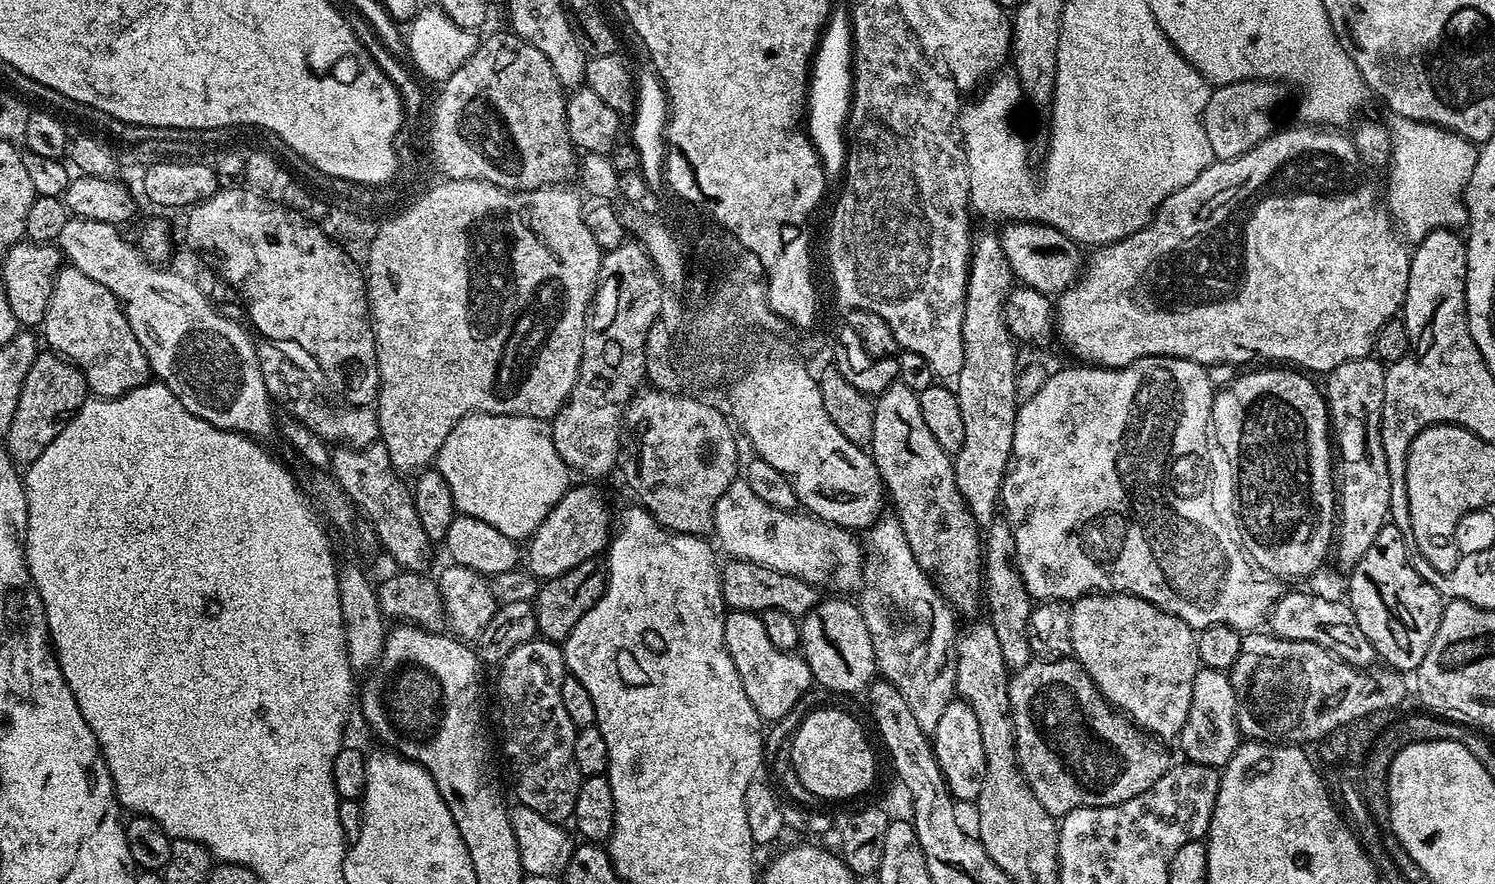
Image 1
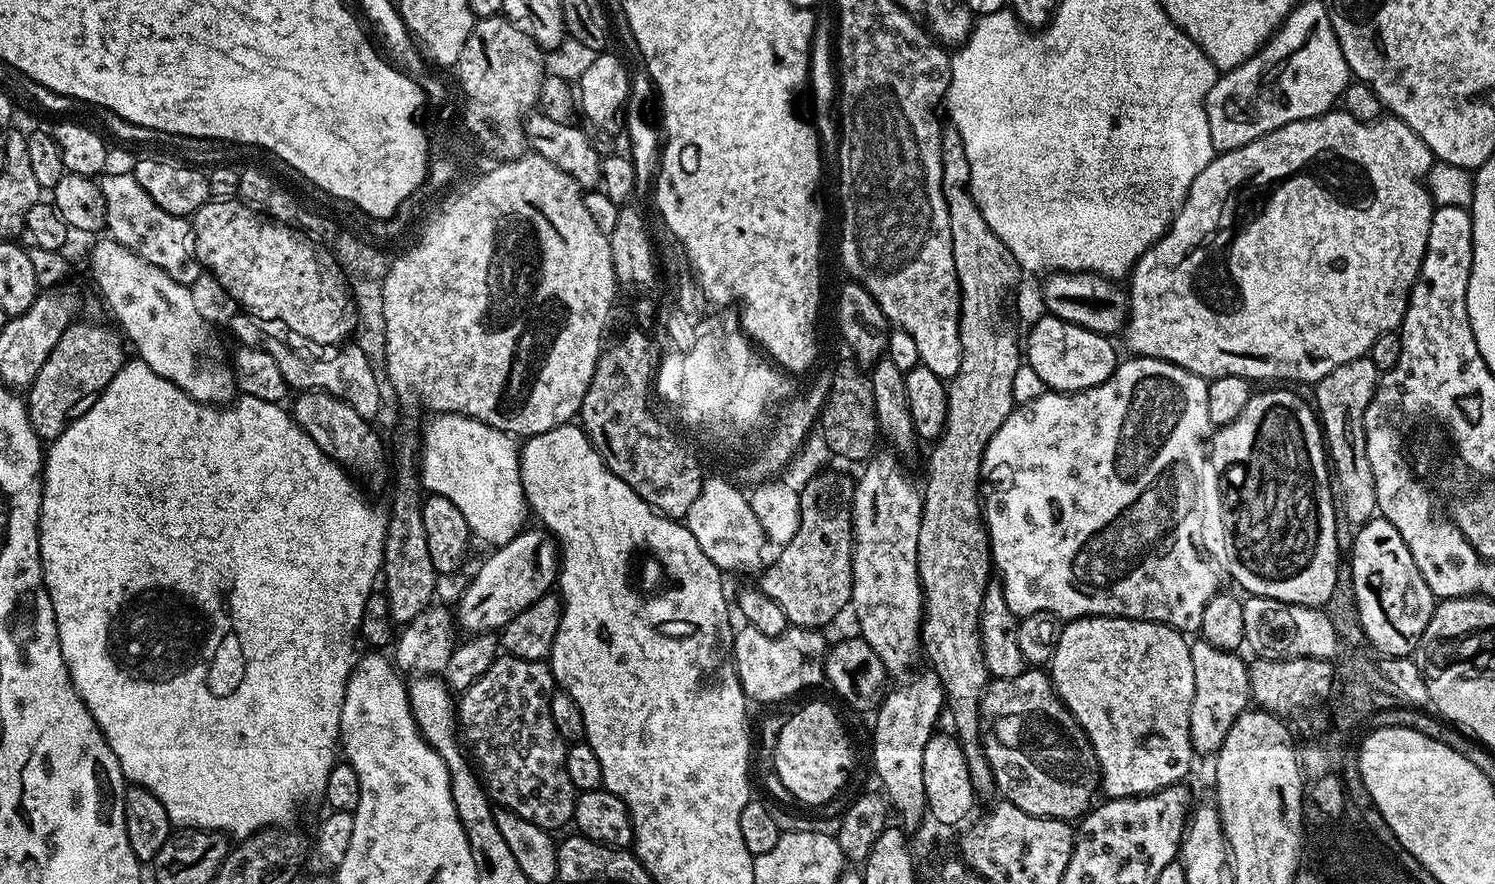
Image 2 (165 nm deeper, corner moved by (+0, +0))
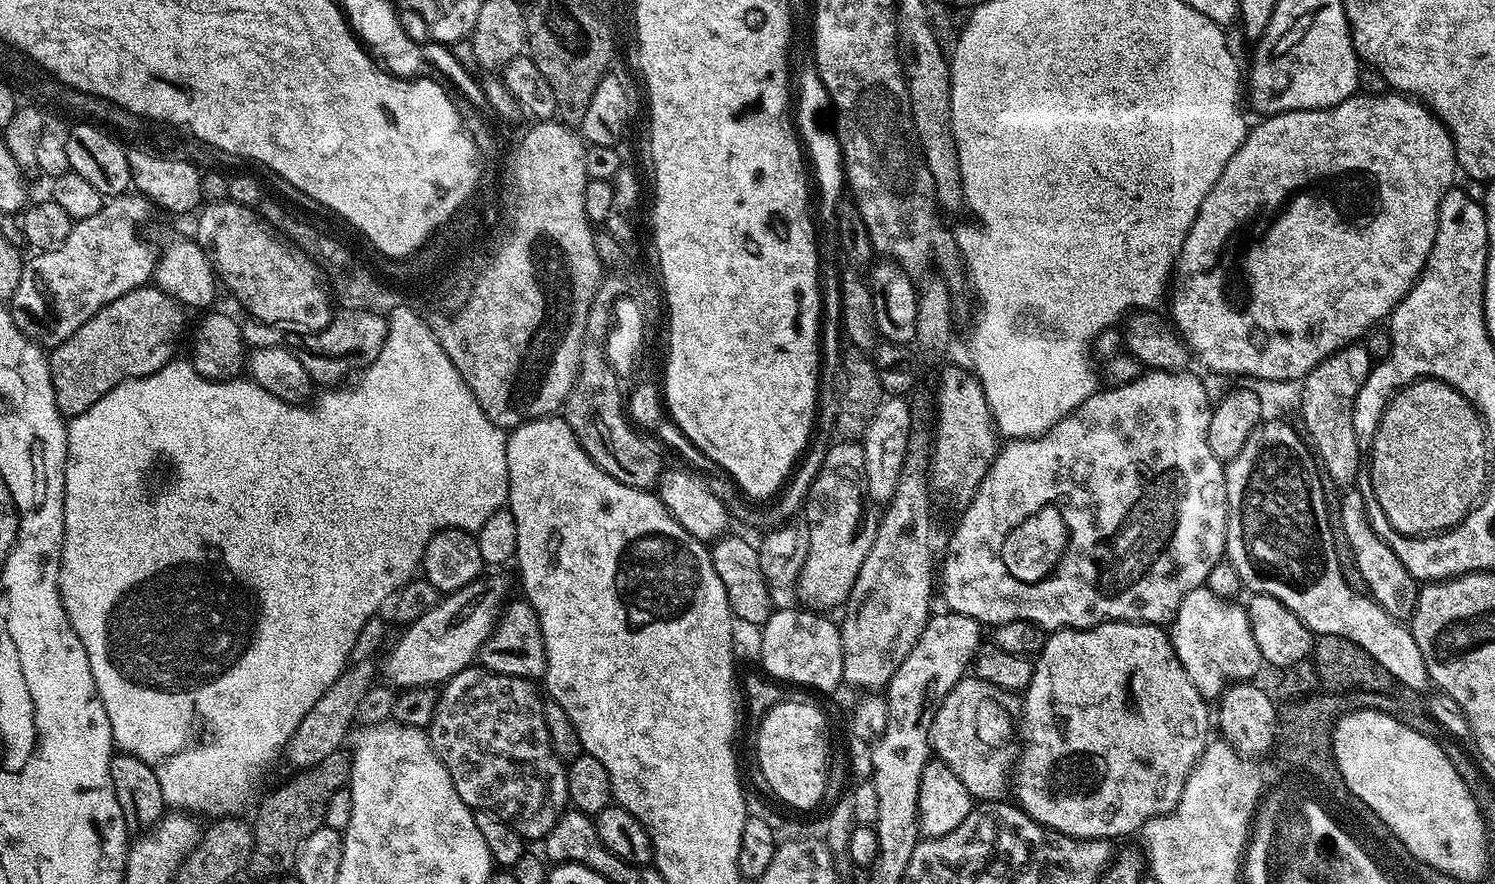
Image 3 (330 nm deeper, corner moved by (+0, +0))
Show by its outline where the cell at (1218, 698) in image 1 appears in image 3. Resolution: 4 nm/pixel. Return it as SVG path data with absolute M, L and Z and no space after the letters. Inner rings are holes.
M1206 586L1195 588L1182 598L1176 619L1170 625L1172 649L1178 654L1198 694L1208 702L1215 701L1225 688L1237 682L1251 681L1262 665L1258 642L1254 642L1254 634L1250 630L1248 613L1238 605L1217 598Z

